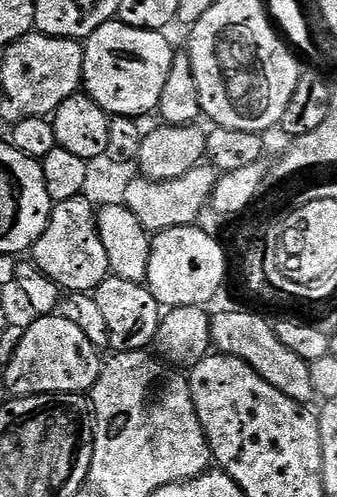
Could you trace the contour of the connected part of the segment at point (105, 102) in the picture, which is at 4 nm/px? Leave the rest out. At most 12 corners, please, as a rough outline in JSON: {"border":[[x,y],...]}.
{"border":[[119,19],[83,42],[83,92],[112,117],[159,110],[174,48]]}

